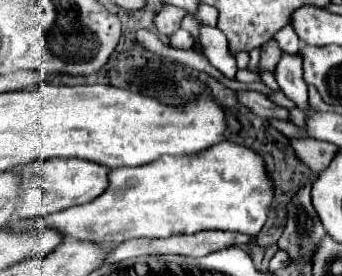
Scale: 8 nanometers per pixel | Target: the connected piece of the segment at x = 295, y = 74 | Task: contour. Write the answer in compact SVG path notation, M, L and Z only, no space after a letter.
M283 53L275 71L275 81L279 83L279 89L297 103L297 107L307 109L307 85L303 81L303 69L301 69L301 55L289 55Z

